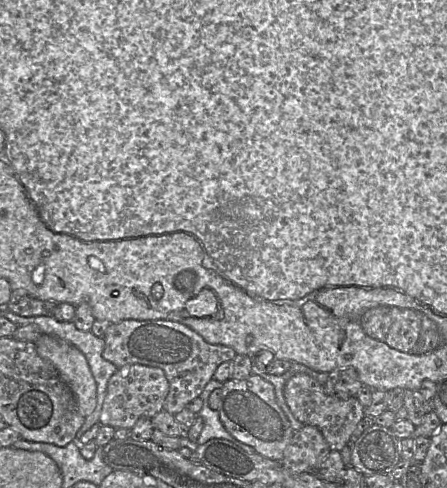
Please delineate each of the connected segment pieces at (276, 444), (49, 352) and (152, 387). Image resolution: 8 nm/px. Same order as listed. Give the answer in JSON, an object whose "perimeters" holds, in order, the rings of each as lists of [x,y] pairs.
{"perimeters":[[[[257,375],[245,379],[230,379],[223,383],[220,419],[225,429],[237,440],[253,447],[268,459],[282,461],[294,435],[286,414],[280,408],[274,386]]],[[[46,333],[34,344],[38,354],[54,365],[69,386],[80,413],[90,415],[97,404],[97,385],[85,355],[69,342]]],[[[131,364],[118,369],[108,381],[99,423],[115,429],[131,429],[141,417],[152,418],[164,409],[169,382],[157,367]]]]}

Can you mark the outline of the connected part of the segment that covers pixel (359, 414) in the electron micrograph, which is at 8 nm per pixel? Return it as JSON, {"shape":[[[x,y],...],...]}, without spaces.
{"shape":[[[304,373],[296,374],[286,382],[284,397],[297,421],[318,428],[331,451],[340,452],[344,448],[365,416],[364,407],[356,397],[341,399],[327,395],[323,385]]]}

